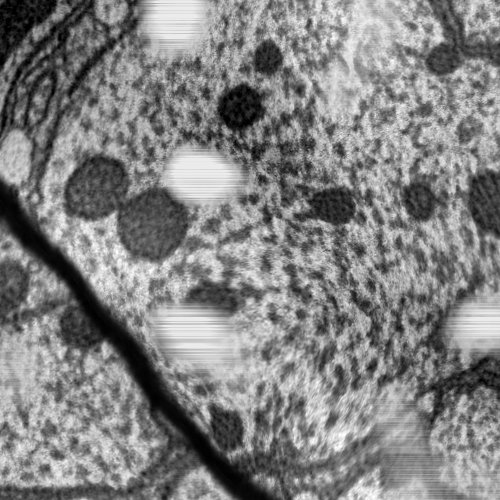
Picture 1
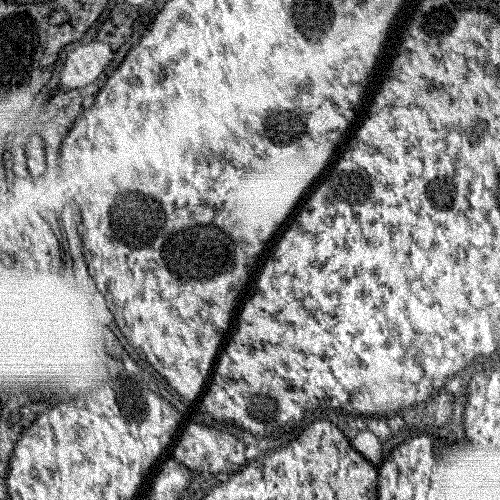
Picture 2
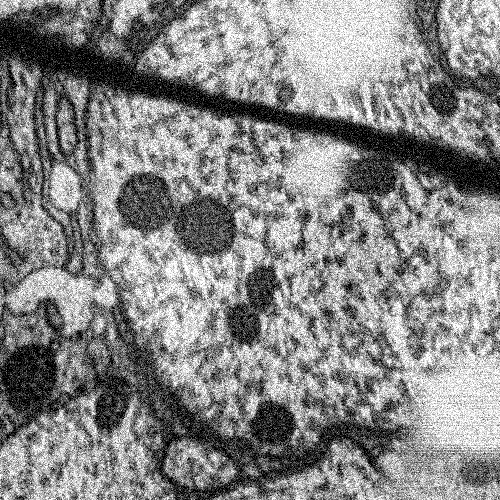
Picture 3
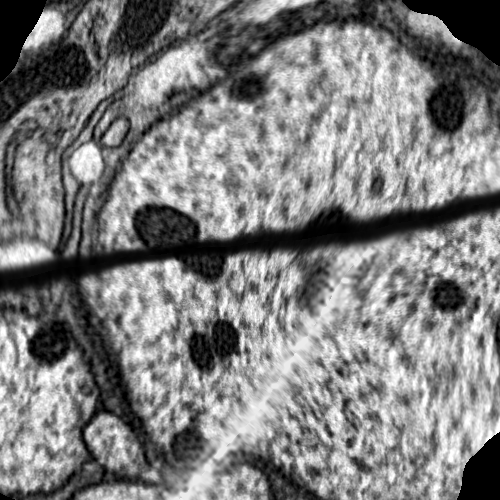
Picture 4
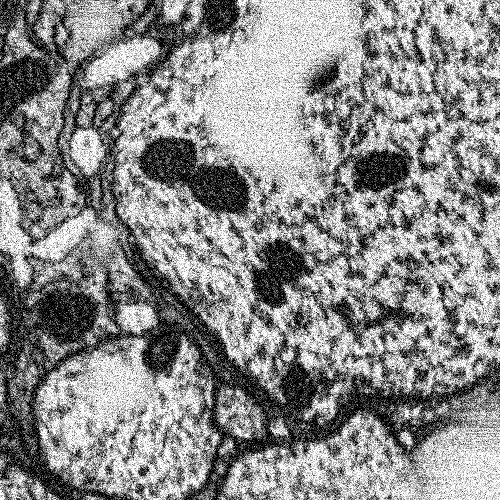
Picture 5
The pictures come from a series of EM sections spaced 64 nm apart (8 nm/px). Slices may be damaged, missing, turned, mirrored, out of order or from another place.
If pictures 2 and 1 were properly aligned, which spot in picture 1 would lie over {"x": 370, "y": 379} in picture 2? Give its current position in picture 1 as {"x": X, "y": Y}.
{"x": 338, "y": 411}

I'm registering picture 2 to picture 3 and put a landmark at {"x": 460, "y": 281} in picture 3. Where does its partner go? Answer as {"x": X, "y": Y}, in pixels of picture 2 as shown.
{"x": 424, "y": 280}

